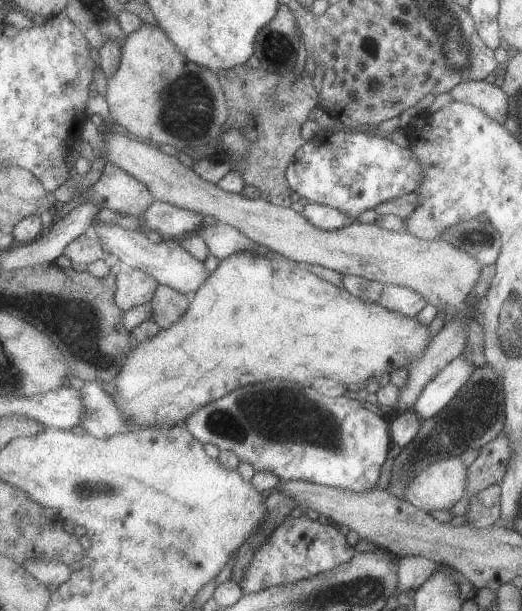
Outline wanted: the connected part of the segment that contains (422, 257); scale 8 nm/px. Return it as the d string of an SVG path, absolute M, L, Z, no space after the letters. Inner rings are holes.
M120 129L111 130L105 134L105 151L109 161L112 161L118 168L139 180L150 191L154 200L158 199L163 203L201 214L210 214L218 223L236 228L246 238L259 246L266 247L274 253L285 256L287 259L296 261L301 265L317 264L334 270L342 275L354 274L368 280L375 280L382 285L400 285L416 291L427 304L435 306L438 312L445 310L454 311L464 304L471 288L479 280L482 266L464 249L456 248L440 238L427 241L412 236L408 231L387 231L376 224L354 222L348 226L334 230L322 230L310 224L302 215L290 207L281 207L268 203L262 198L249 199L240 193L231 193L218 188L214 183L202 180L190 167L182 165L180 161L167 149L157 147L154 144L131 137Z

